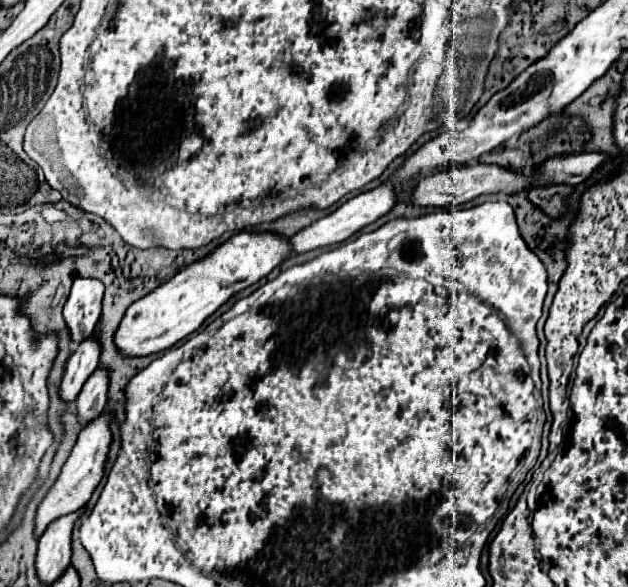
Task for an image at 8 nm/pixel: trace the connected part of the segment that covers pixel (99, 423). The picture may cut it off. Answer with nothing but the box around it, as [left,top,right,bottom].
[35,408,113,538]

